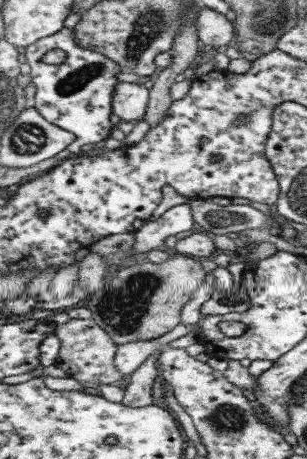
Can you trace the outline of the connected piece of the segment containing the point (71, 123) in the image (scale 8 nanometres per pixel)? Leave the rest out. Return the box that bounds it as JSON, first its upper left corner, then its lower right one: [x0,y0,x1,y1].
[22,27,120,156]

